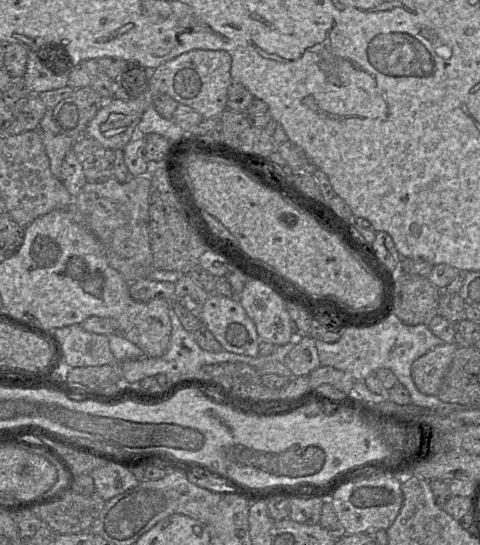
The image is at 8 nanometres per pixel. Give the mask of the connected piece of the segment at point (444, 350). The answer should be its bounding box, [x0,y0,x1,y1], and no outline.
[411,343,456,395]

